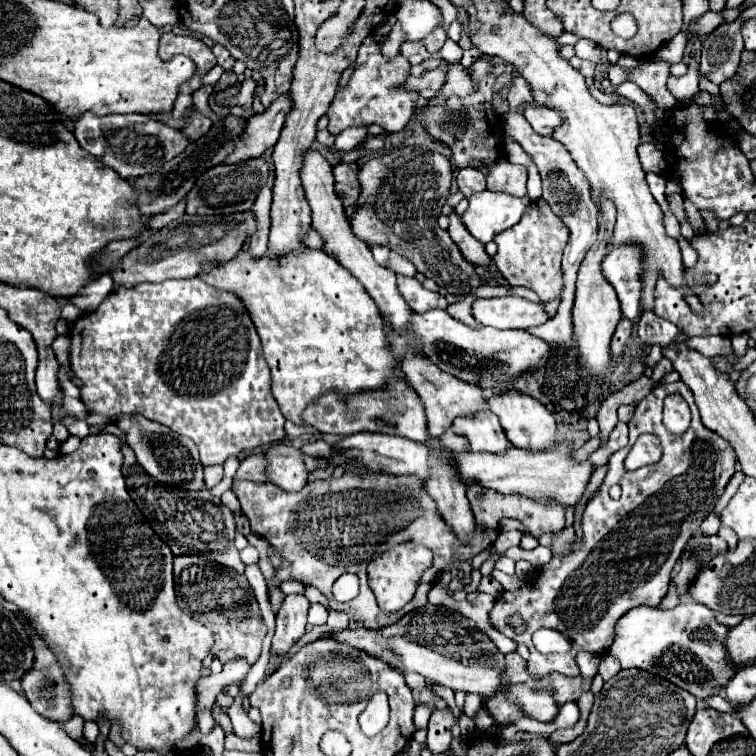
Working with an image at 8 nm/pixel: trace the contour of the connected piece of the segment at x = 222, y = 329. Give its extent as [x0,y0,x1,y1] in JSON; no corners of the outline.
[69,278,285,466]

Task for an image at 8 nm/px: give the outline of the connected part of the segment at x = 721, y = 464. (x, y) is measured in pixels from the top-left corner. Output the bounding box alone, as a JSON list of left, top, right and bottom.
[491,382,735,676]

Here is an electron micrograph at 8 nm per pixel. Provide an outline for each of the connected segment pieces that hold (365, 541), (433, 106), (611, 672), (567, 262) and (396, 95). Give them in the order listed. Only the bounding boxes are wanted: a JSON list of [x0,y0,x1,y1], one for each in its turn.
[[233,474,475,628],[421,56,527,196],[599,654,621,680],[505,76,597,347],[327,38,417,134]]

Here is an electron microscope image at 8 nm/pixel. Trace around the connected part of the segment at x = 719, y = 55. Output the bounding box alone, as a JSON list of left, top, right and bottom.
[701,16,745,84]

